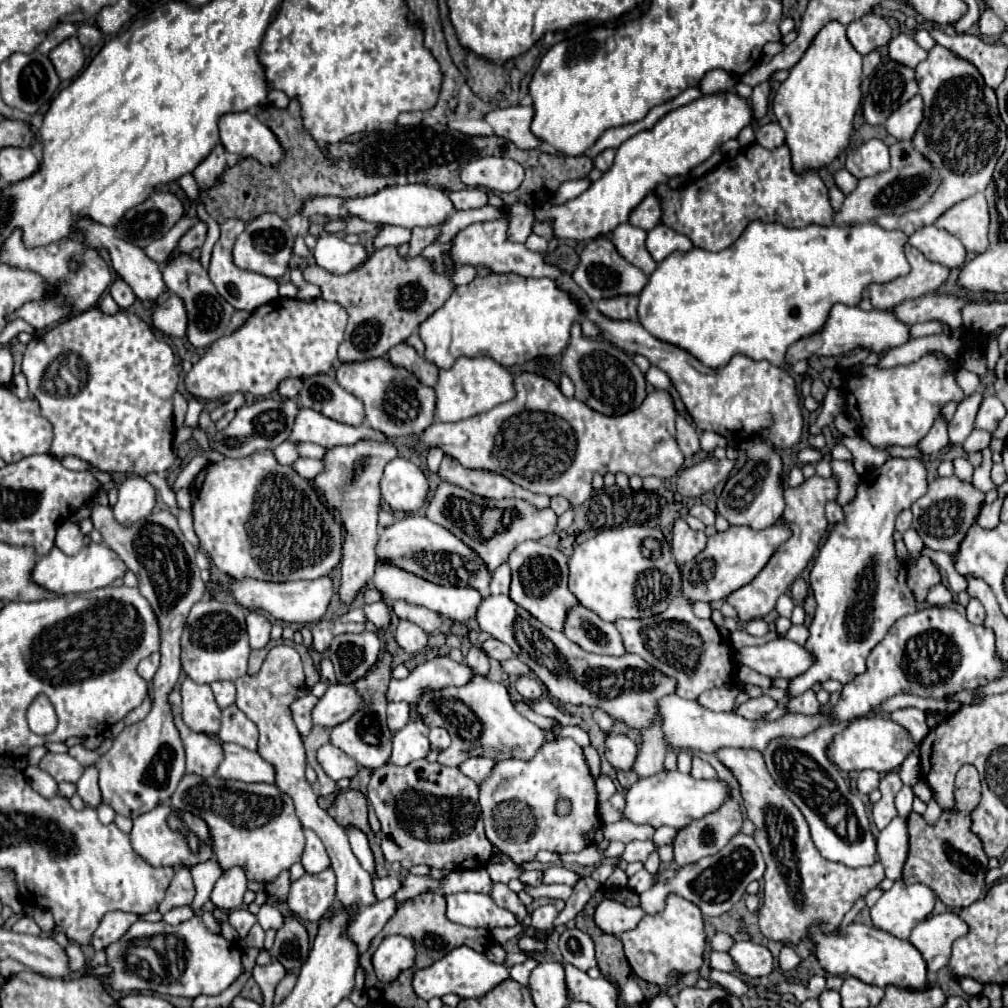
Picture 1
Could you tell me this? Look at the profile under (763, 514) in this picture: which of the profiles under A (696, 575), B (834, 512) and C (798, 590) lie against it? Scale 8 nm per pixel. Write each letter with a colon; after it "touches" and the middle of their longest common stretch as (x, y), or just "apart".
A: touches (755, 528)
B: apart
C: apart

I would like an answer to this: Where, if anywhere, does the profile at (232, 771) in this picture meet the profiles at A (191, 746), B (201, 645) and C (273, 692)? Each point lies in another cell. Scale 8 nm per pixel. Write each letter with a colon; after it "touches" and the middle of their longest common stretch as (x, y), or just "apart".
A: touches (222, 760)
B: apart
C: touches (268, 762)

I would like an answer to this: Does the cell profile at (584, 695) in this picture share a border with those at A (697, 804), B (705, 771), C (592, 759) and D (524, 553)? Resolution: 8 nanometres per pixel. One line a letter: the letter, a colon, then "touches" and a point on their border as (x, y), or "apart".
A: touches (652, 775)
B: apart
C: apart
D: touches (532, 615)

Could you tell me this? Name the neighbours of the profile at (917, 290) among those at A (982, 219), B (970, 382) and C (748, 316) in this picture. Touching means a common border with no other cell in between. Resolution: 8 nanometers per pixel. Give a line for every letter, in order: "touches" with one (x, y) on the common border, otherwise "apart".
A: apart
B: apart
C: touches (897, 276)

